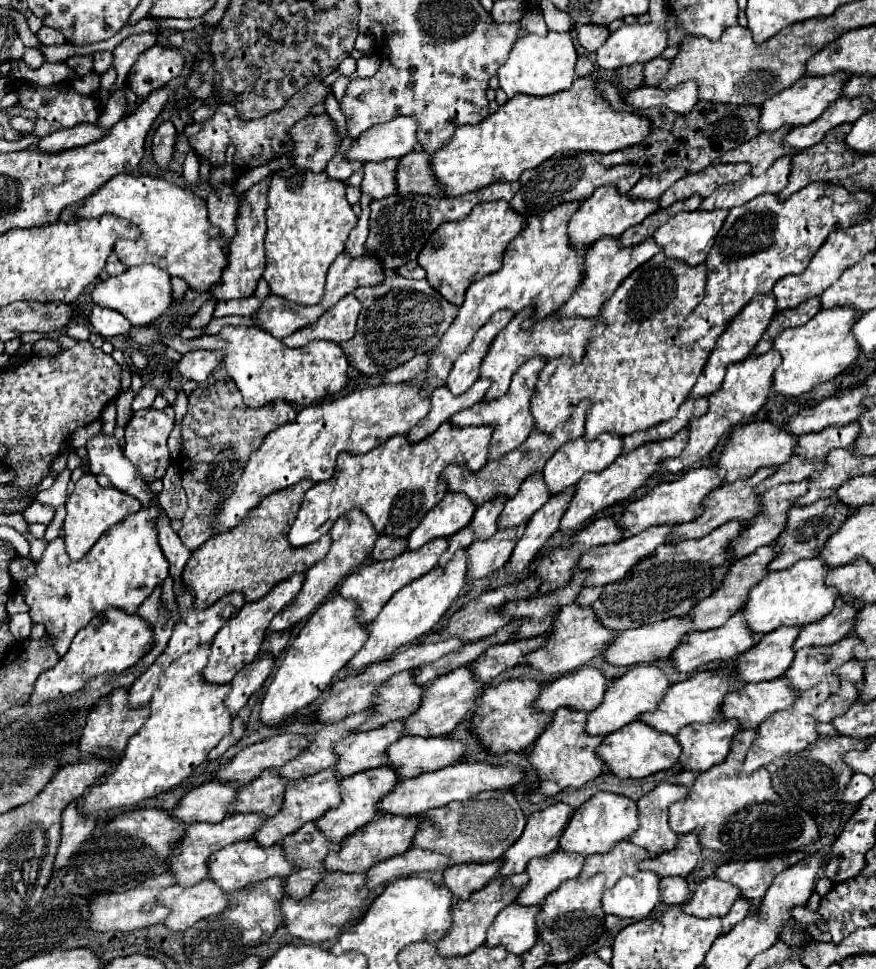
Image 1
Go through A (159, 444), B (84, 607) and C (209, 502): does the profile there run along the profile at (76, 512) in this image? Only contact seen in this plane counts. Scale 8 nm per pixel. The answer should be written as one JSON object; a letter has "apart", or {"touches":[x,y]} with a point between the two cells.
{"A":"apart","B":{"touches":[96,540]},"C":"apart"}

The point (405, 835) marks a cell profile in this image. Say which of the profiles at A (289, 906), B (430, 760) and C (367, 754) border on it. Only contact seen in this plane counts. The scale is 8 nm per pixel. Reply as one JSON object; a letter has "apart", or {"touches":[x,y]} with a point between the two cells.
{"A":{"touches":[347,872]},"B":"apart","C":"apart"}

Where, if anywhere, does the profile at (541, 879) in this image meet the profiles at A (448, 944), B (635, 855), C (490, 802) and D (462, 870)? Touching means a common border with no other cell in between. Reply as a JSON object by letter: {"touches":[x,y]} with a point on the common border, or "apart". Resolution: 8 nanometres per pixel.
{"A":{"touches":[523,888]},"B":{"touches":[582,866]},"C":"apart","D":"apart"}

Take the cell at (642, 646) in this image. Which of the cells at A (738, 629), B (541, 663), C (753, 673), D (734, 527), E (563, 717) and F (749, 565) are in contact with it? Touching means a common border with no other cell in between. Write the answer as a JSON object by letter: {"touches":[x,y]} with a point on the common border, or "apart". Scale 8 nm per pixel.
{"A":{"touches":[679,643]},"B":{"touches":[610,644]},"C":"apart","D":{"touches":[652,622]},"E":"apart","F":{"touches":[691,622]}}

